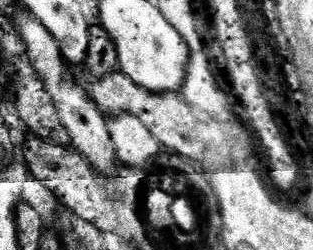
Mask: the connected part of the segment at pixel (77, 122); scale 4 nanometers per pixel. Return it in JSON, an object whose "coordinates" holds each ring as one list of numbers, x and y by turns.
{"coordinates":[[30,16,23,18,18,21,17,25,20,36,25,42,27,57,39,74,47,92,55,101,57,111,62,118,64,135,69,136,68,143,73,149,79,151,98,173,107,174,107,171,118,163,117,152,113,140,111,140,108,117,93,102,92,95,86,89,84,91,71,78,68,72,70,69,62,55,62,50,47,28,35,18]]}

